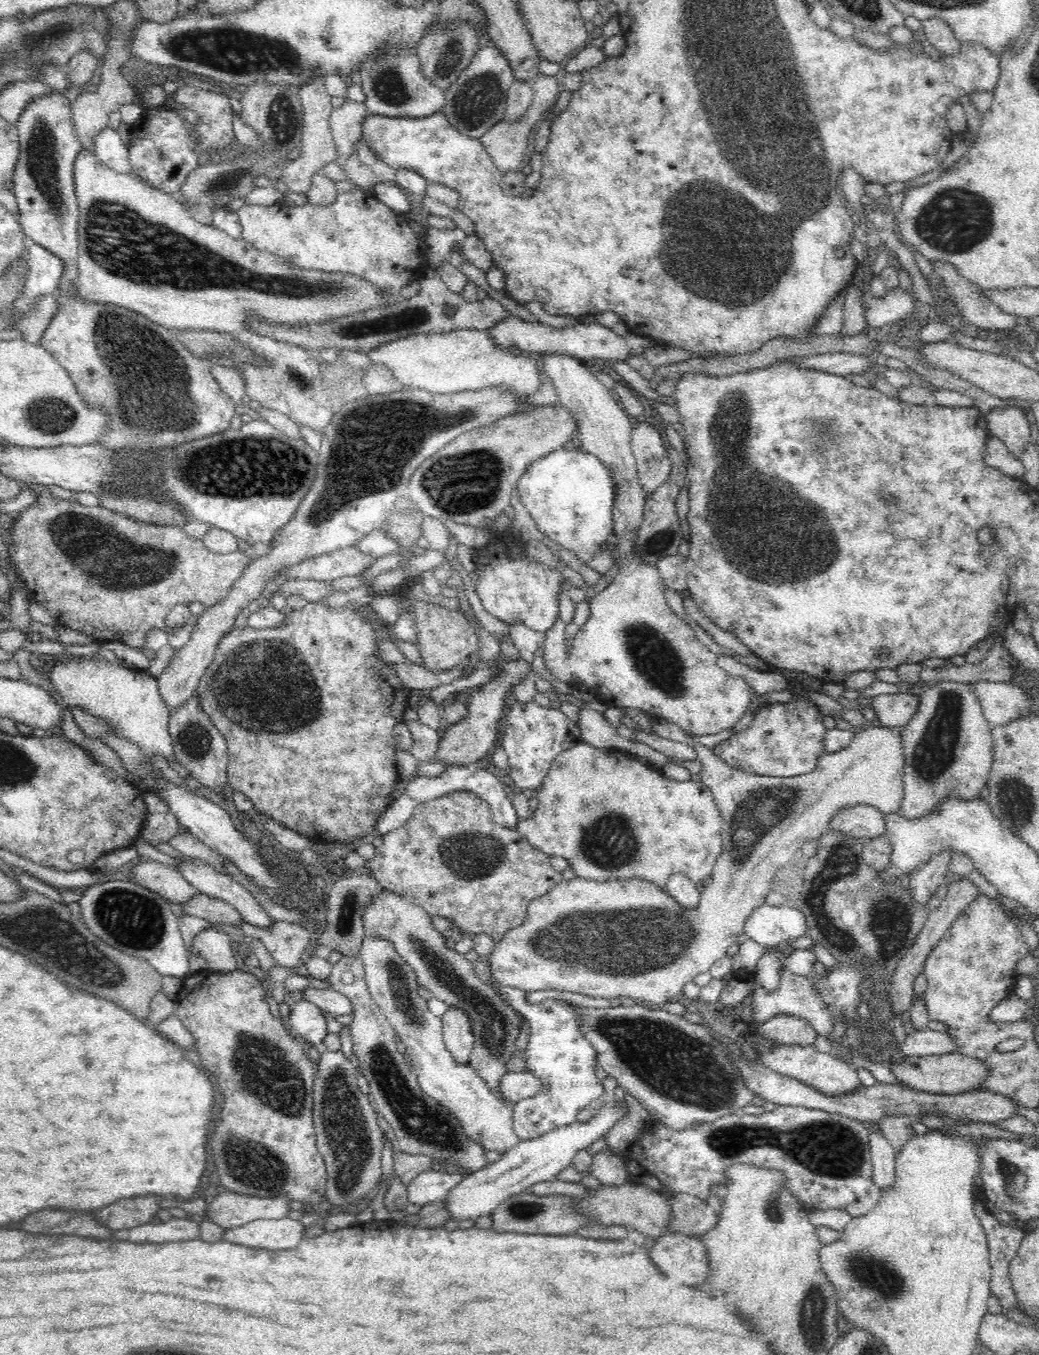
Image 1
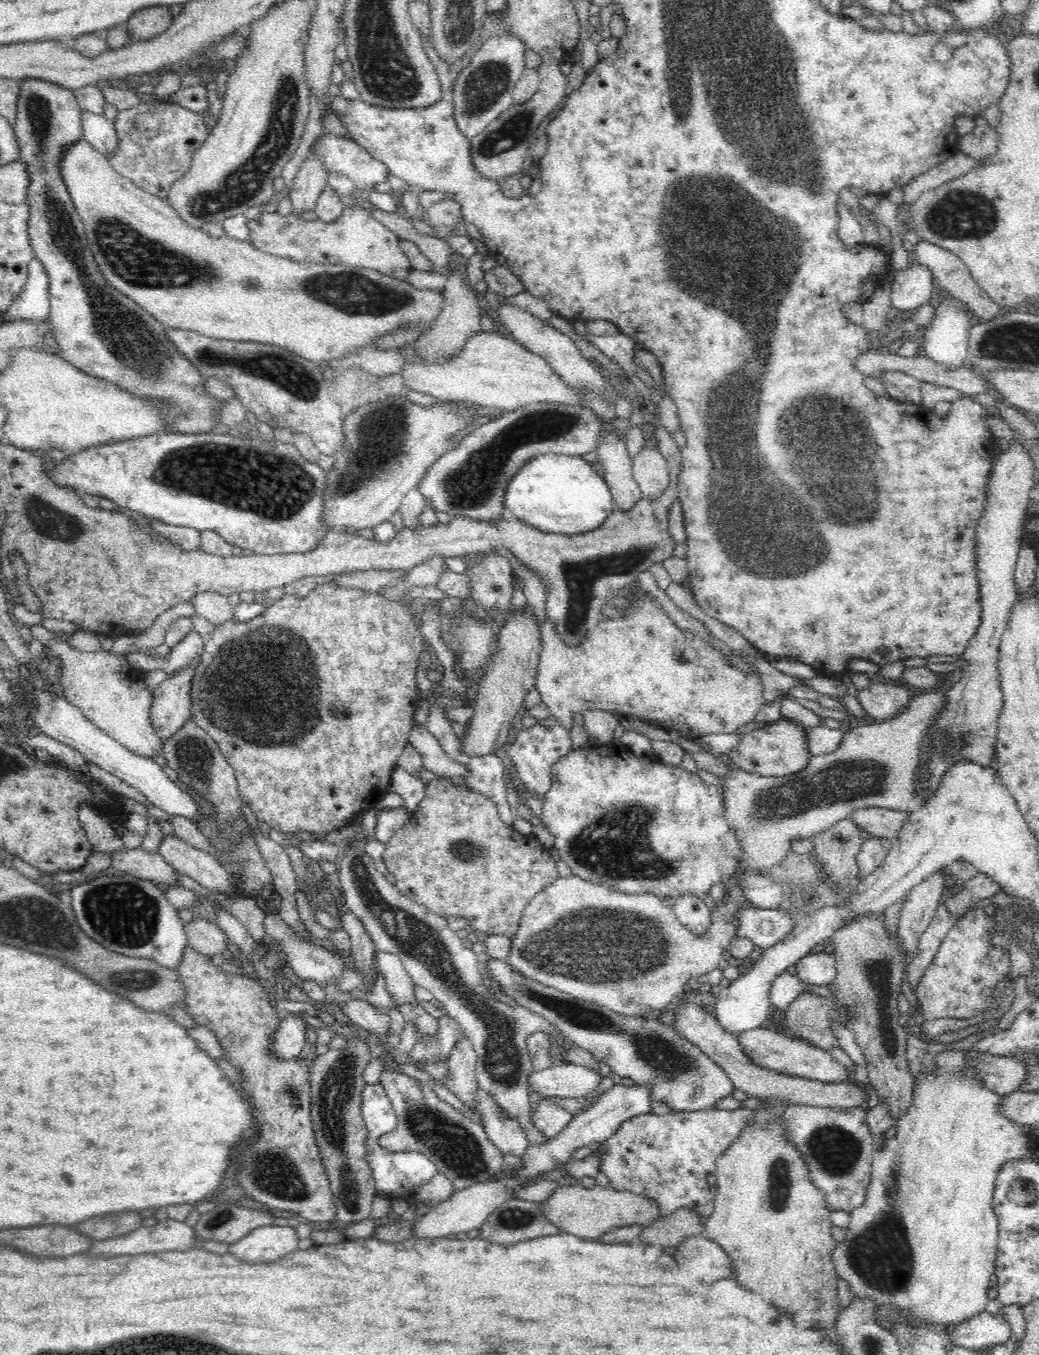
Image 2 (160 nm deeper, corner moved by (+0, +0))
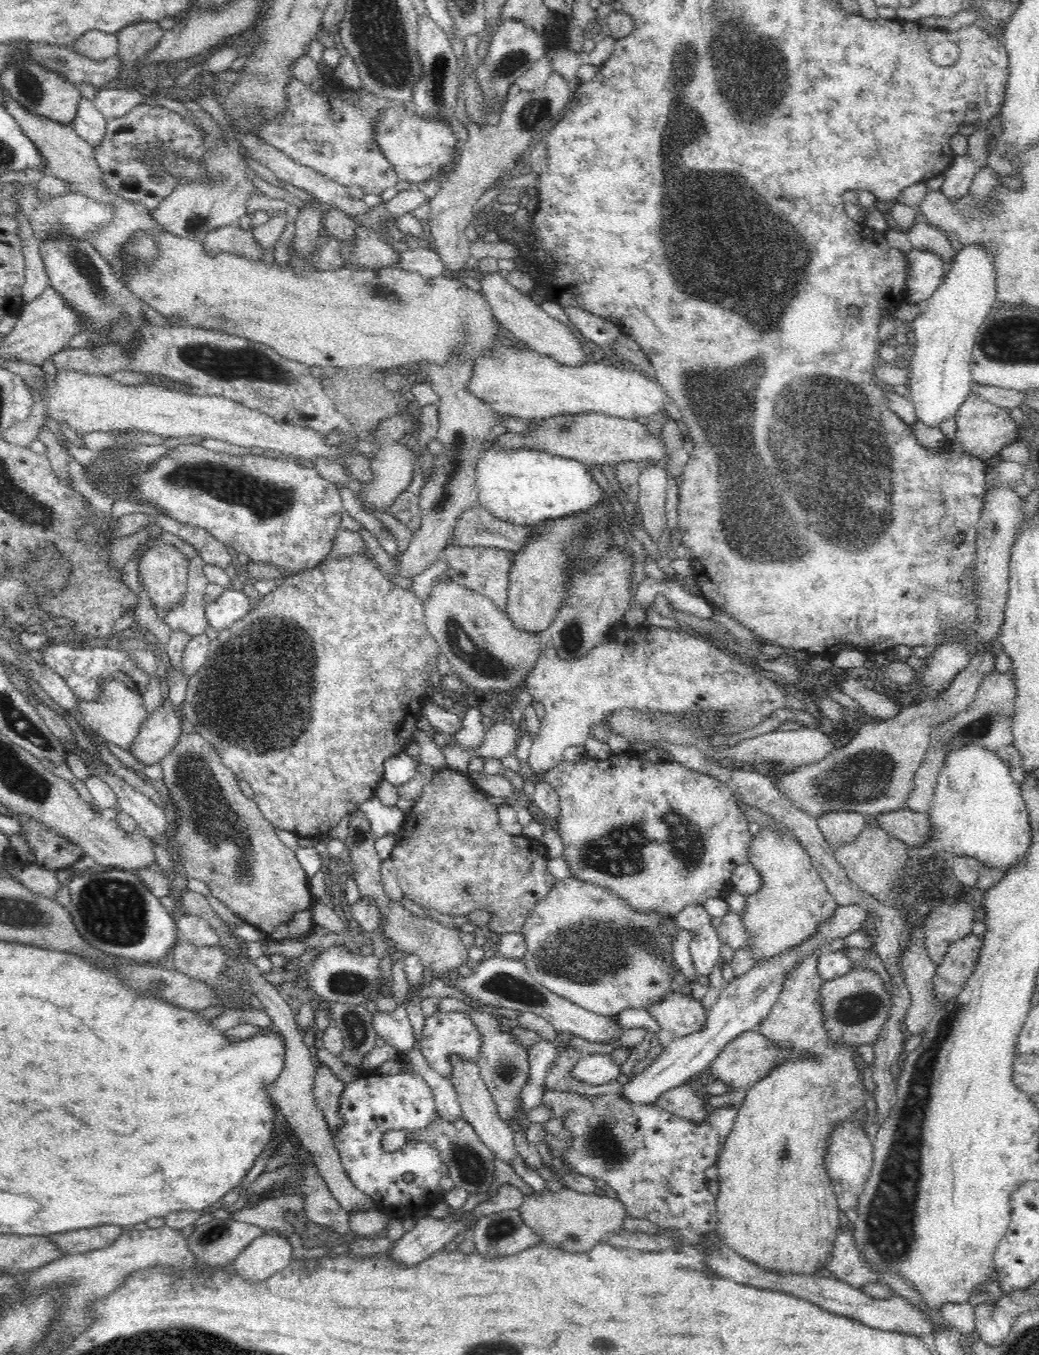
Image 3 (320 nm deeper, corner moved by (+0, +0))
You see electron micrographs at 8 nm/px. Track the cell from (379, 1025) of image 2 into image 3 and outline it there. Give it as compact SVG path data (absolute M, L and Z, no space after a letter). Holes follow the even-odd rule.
M408 1001L400 1005L392 1012L384 1012L381 1009L373 1014L372 1025L376 1029L378 1037L382 1037L390 1046L397 1048L406 1057L416 1044L414 1028L408 1018Z

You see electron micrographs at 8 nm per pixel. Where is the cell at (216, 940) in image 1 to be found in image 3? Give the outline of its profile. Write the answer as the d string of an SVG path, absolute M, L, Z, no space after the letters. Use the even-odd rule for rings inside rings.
M185 914L177 920L177 938L194 946L209 947L219 944L218 933L200 916Z

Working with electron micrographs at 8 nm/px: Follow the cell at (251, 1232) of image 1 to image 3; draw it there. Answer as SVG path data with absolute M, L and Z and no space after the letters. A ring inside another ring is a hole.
M262 1235L252 1240L236 1257L234 1274L246 1281L260 1283L290 1266L293 1247L284 1235Z

